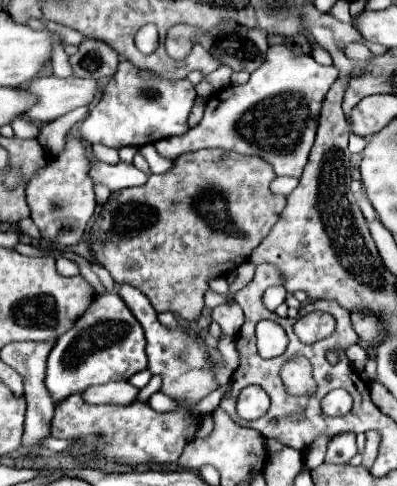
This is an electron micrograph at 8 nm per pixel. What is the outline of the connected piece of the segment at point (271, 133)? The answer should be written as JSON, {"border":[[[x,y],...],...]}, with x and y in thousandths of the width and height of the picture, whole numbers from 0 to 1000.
{"border":[[[690,93],[625,171],[574,175],[519,212],[509,249],[479,274],[408,286],[393,307],[408,323],[443,327],[499,307],[549,302],[610,319],[645,319],[685,340],[695,360],[756,368],[796,282],[801,237],[831,175],[851,163],[841,134],[811,138],[781,113],[741,109],[725,93]]]}

